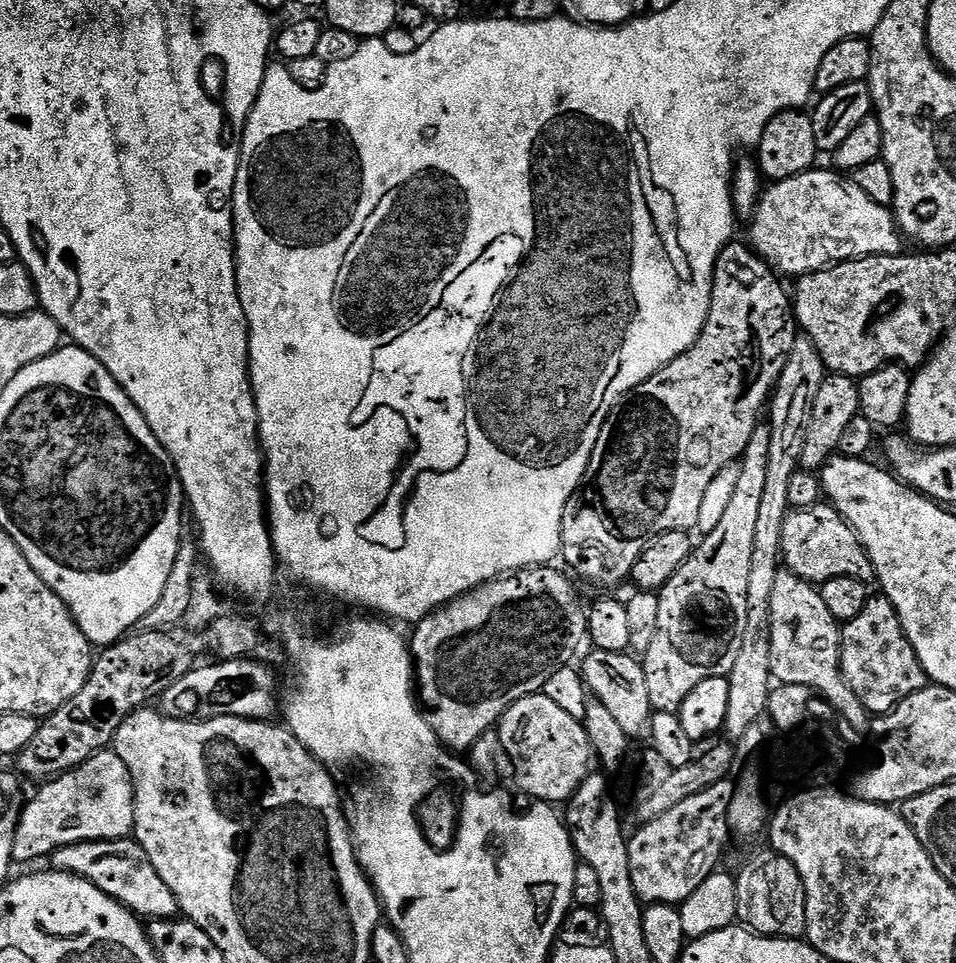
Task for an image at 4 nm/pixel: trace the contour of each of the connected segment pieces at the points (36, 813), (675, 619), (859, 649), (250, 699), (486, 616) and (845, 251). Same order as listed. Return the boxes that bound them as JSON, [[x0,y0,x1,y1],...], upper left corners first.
[[13,750,136,865],[642,426,770,713],[840,594,930,714],[158,658,278,720],[410,566,588,754],[750,171,902,278]]

